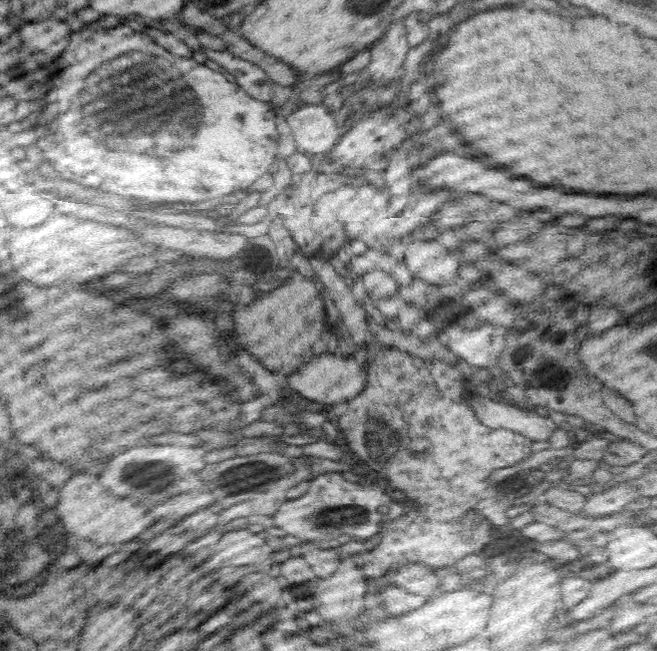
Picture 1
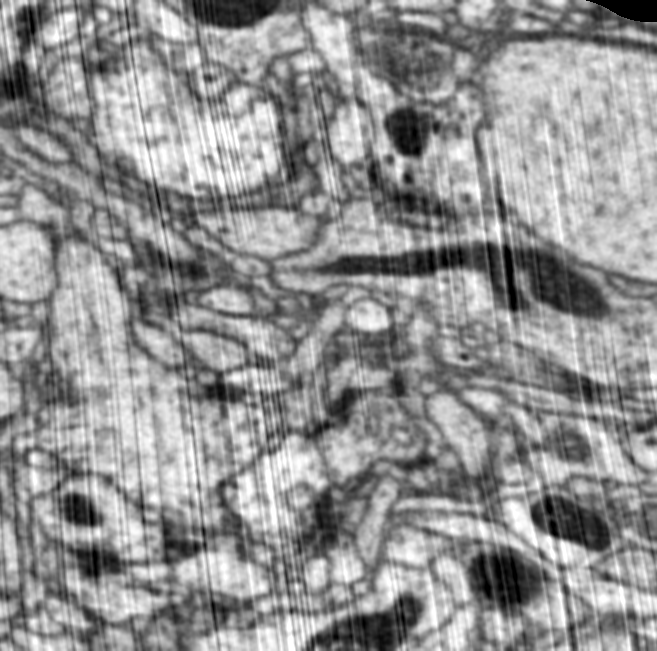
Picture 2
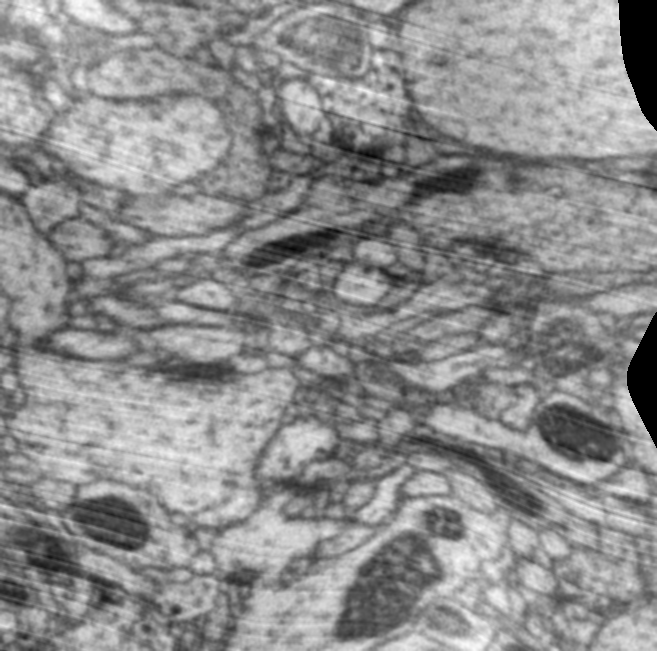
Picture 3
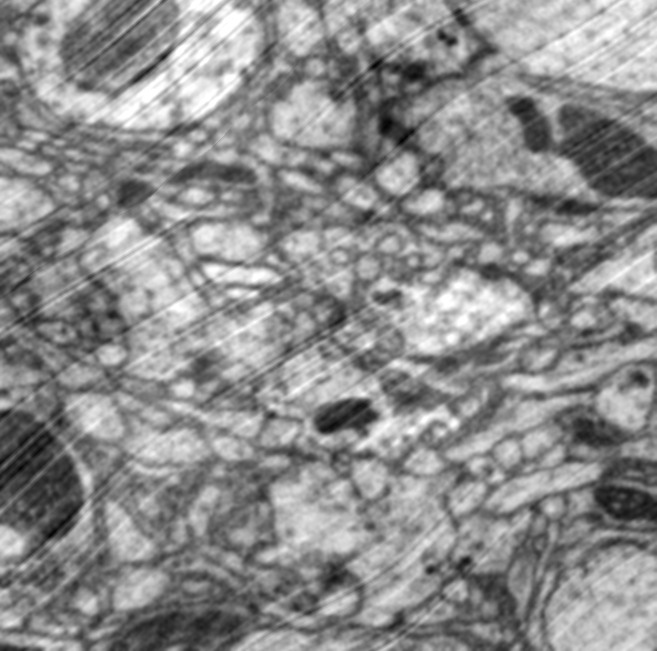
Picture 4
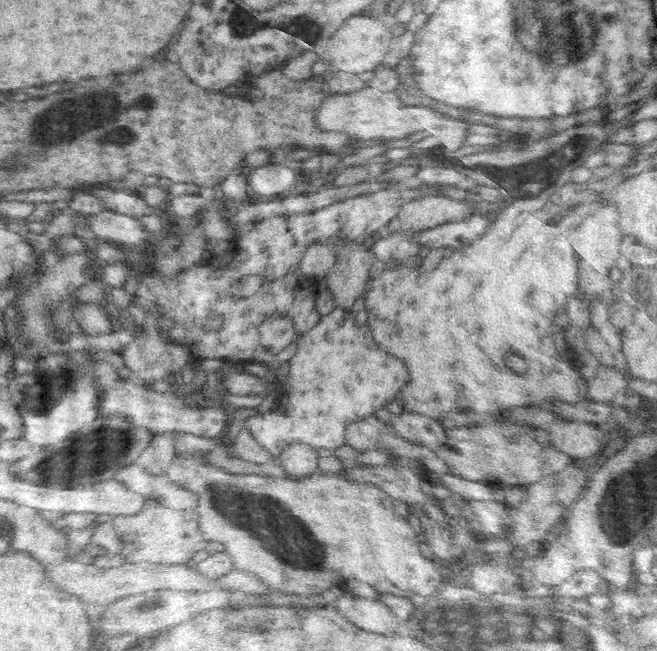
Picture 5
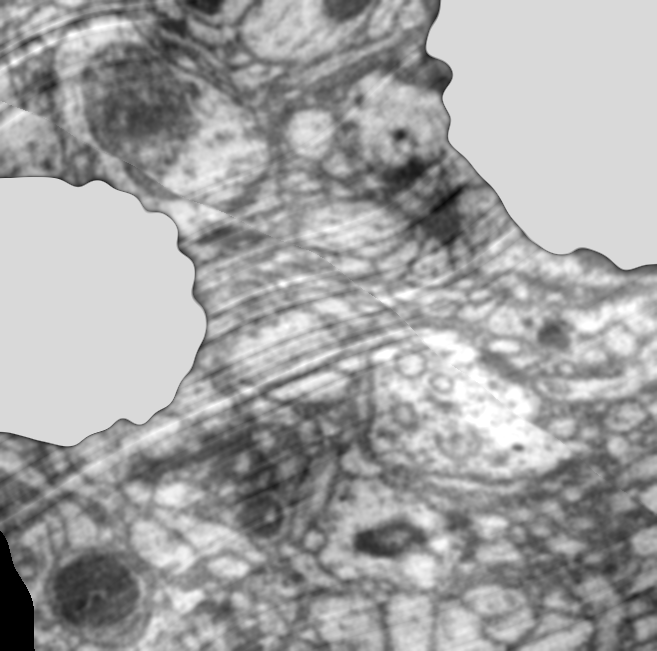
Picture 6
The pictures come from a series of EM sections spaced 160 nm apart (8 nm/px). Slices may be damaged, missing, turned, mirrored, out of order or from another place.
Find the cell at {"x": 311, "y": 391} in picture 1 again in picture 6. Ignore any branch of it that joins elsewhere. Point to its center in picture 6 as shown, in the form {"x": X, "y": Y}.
{"x": 322, "y": 386}

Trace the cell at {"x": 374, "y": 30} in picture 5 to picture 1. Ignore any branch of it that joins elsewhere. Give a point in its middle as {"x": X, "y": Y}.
{"x": 315, "y": 130}

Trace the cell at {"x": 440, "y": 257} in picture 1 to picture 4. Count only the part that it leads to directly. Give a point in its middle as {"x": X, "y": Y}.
{"x": 397, "y": 181}

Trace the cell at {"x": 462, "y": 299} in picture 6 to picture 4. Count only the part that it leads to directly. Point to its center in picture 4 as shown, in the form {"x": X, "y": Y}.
{"x": 431, "y": 199}

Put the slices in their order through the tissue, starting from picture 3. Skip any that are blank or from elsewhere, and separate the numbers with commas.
3, 2, 5, 4, 6, 1

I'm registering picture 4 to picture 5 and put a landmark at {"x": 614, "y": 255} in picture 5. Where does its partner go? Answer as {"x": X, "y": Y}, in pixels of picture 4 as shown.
{"x": 34, "y": 243}

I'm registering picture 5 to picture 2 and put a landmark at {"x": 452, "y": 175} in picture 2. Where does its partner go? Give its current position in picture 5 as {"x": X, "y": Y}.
{"x": 207, "y": 36}

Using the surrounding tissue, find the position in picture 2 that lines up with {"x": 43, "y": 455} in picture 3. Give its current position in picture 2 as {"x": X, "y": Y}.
{"x": 50, "y": 433}

